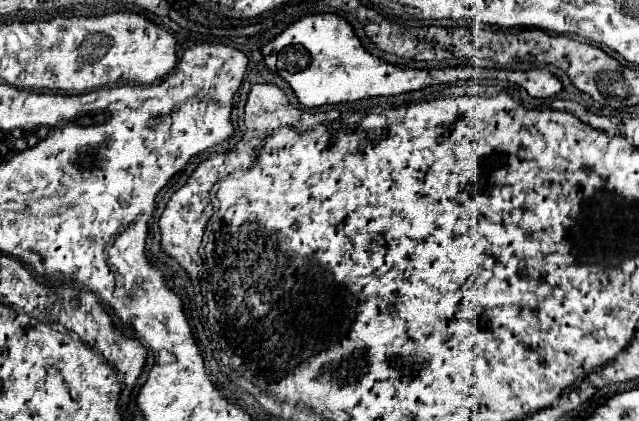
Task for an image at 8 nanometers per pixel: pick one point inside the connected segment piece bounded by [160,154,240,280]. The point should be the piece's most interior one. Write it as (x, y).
(191, 203)

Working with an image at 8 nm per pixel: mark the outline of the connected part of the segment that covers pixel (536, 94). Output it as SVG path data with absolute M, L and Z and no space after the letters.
M546 70L516 72L516 84L522 86L532 98L548 98L562 90L560 80Z

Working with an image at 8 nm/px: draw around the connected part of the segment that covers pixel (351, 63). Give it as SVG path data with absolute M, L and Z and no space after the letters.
M312 14L296 20L272 42L260 48L268 70L282 76L294 90L302 106L324 106L340 102L356 102L376 96L396 96L412 90L422 90L434 84L448 84L458 80L480 78L482 68L458 66L438 70L406 70L388 64L366 52L356 38L352 26L336 14Z

